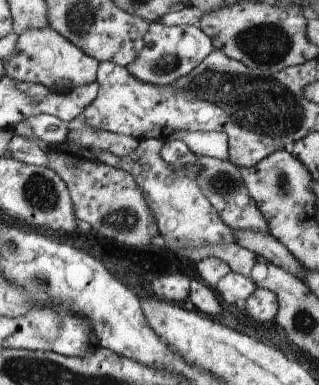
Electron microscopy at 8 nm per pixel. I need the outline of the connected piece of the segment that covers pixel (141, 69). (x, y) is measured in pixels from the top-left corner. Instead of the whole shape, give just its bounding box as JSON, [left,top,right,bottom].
[126,21,212,84]

